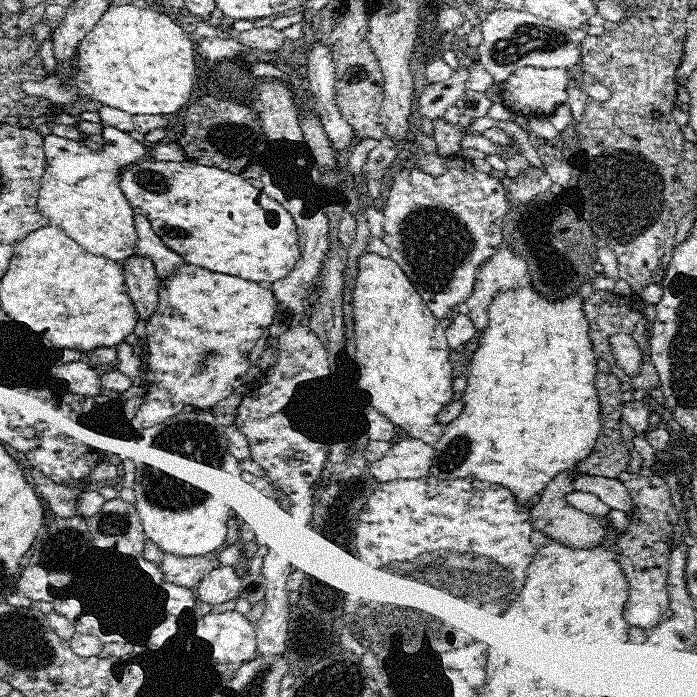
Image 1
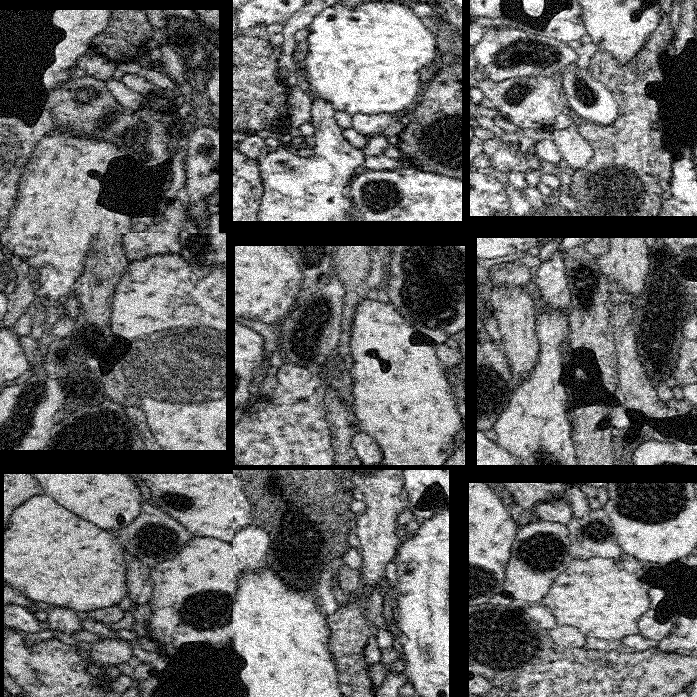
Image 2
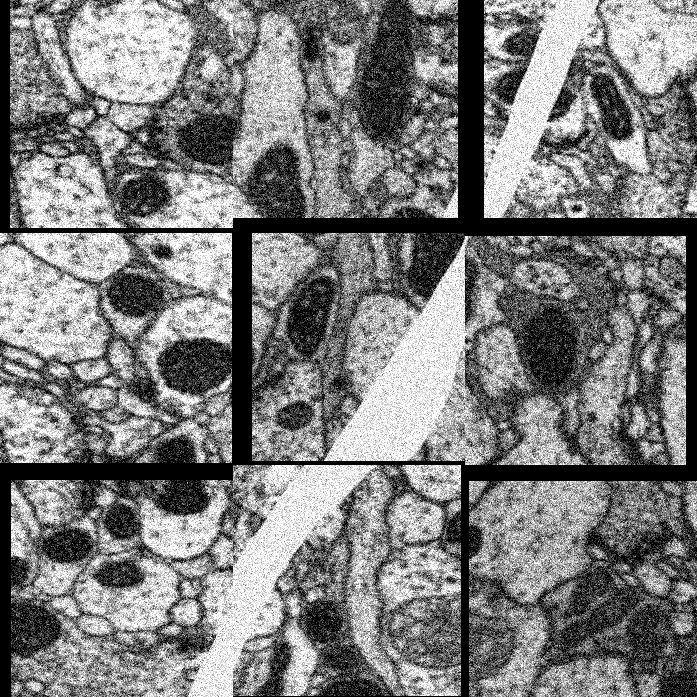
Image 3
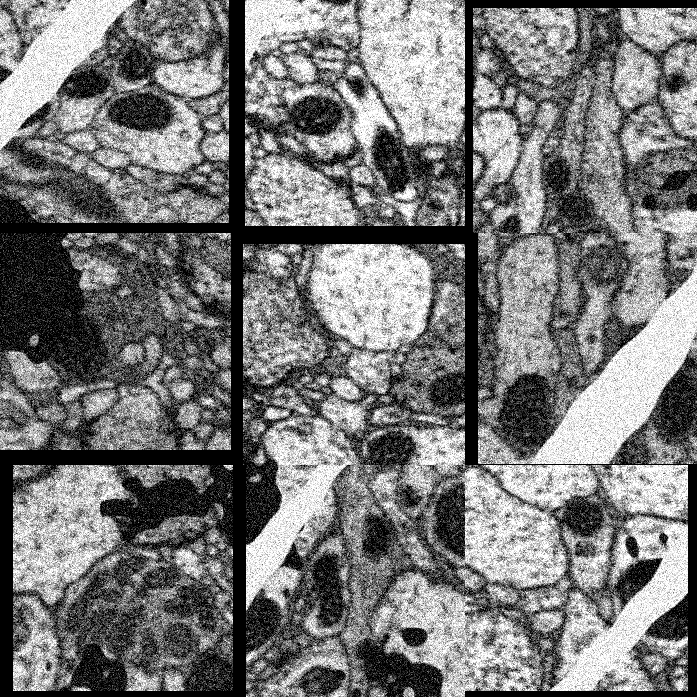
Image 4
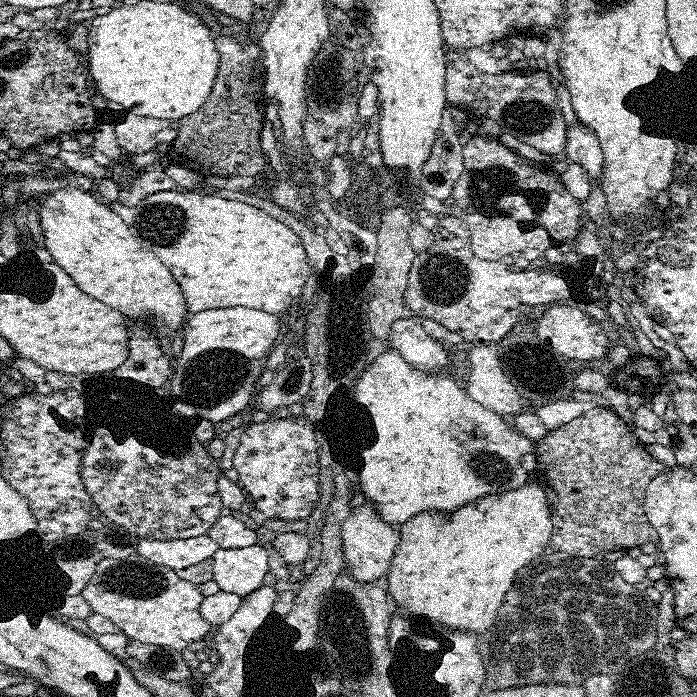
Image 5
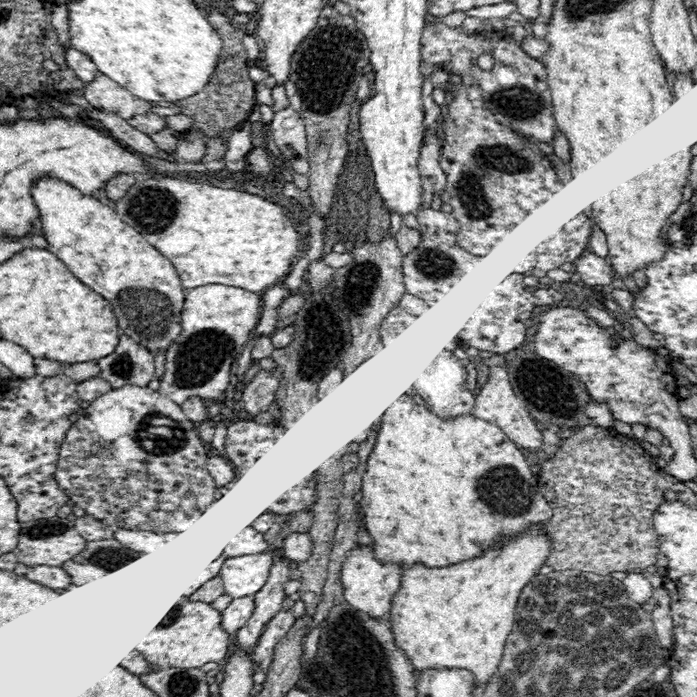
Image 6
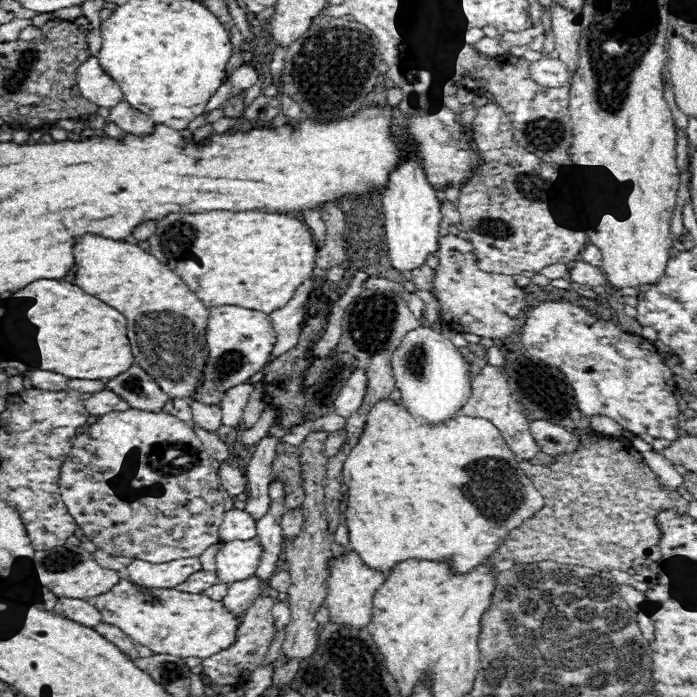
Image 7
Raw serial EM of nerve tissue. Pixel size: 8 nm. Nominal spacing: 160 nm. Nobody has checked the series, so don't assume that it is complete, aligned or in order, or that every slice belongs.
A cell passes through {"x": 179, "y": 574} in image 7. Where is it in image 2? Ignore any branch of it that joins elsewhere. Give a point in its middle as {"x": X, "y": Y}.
{"x": 657, "y": 517}

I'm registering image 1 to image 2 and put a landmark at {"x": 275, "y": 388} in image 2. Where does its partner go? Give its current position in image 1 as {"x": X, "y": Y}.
{"x": 279, "y": 361}

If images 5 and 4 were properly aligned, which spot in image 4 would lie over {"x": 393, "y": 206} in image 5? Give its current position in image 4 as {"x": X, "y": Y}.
{"x": 664, "y": 459}

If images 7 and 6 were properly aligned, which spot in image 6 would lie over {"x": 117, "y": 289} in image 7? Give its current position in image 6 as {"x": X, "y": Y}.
{"x": 100, "y": 267}

